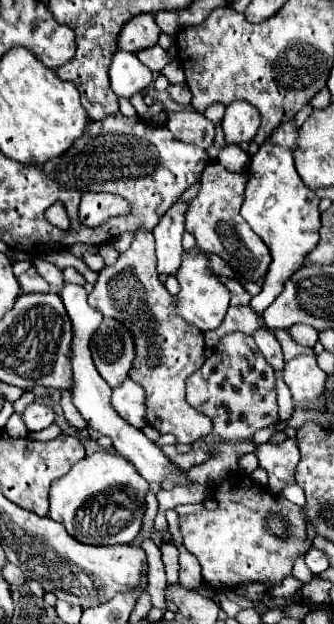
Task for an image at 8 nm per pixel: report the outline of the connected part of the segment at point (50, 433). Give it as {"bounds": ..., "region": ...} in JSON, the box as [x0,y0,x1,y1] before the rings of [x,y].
{"bounds":[28,423,62,442],"region":[[[54,423],[41,431],[30,432],[28,437],[33,440],[45,442],[55,439],[61,433],[62,430],[60,429],[60,427]]]}

